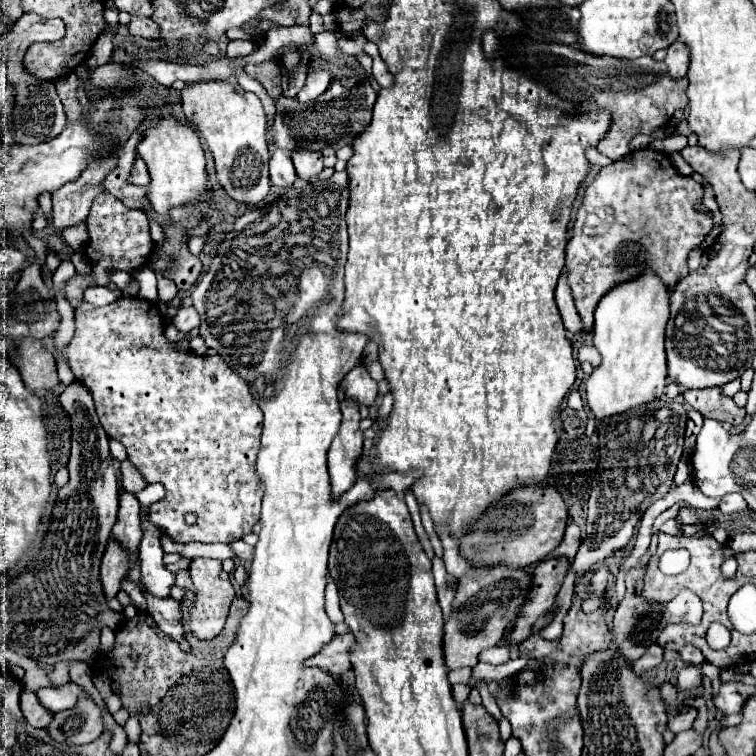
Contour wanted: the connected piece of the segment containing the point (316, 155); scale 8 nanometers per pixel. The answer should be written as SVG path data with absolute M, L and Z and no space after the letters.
M308 150L292 152L292 162L294 162L298 178L302 178L302 180L312 180L324 168L320 152L308 152Z

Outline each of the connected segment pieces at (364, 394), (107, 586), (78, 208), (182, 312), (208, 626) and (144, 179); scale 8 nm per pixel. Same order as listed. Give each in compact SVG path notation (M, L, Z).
M364 364L356 366L350 374L346 374L344 380L340 382L340 388L344 390L346 398L356 400L356 402L360 402L364 406L374 404L376 392L378 392L376 382L370 378L370 374L368 374L368 370L366 370Z
M110 540L106 546L106 552L102 556L102 564L100 564L100 582L102 582L106 600L110 600L118 594L120 580L126 576L128 568L130 568L128 552L124 552L118 542Z
M114 156L104 158L100 162L92 162L92 166L88 166L76 182L64 184L60 190L52 194L54 212L50 224L56 232L62 232L64 228L76 226L86 220L94 196L102 192L100 182L114 168L114 164Z
M178 308L176 316L172 318L172 324L178 328L178 332L188 334L192 328L200 324L200 316L194 308Z
M196 558L190 564L190 578L194 584L194 604L190 608L190 632L194 638L198 640L210 640L214 636L220 634L220 630L224 628L224 620L230 608L230 602L234 598L234 586L226 580L220 580L220 570L222 570L222 562L220 560L210 560L210 558Z
M138 156L136 158L136 164L132 168L132 174L130 174L130 182L136 184L136 186L146 186L150 182L150 176L148 176L148 168L146 168L146 162Z

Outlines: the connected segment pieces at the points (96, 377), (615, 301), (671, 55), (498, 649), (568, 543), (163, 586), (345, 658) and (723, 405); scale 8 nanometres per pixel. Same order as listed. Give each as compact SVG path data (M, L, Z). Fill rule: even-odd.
M118 298L102 308L82 302L74 308L74 322L74 338L64 350L56 350L56 334L42 340L44 350L52 350L56 362L68 362L78 382L90 390L106 434L124 444L128 460L140 470L146 482L164 484L164 500L150 506L152 522L178 543L230 542L248 534L260 518L260 500L264 494L254 472L260 448L262 410L252 400L248 384L218 354L208 358L178 354L176 344L166 340L162 316L152 302ZM190 510L198 514L194 526L184 522L184 514Z
M654 274L620 284L608 292L594 314L594 346L602 362L586 378L586 402L596 420L622 414L630 408L648 404L664 394L666 388L666 354L664 328L670 318L668 290Z
M676 40L666 50L664 64L668 66L668 76L672 80L678 80L678 78L684 78L686 76L686 70L688 70L688 50L686 50L686 46L680 40Z
M492 646L490 650L482 650L480 652L480 662L488 662L488 664L504 664L508 662L508 648L506 646Z
M572 521L565 529L564 537L560 545L543 560L558 558L560 556L566 556L572 560L575 557L581 543L582 539L580 528Z
M144 534L140 542L140 562L142 562L142 582L154 596L168 596L170 586L174 584L174 574L168 572L162 564L162 546L160 538L154 534Z
M352 632L336 634L332 638L332 642L320 650L320 654L316 654L314 658L308 660L308 666L320 666L322 670L328 670L336 676L350 672L352 670L350 650L354 644L356 644L356 638Z
M718 386L702 388L702 390L684 390L682 396L704 418L714 418L714 420L738 426L746 416L744 408L736 406L732 398L724 396L722 388Z

